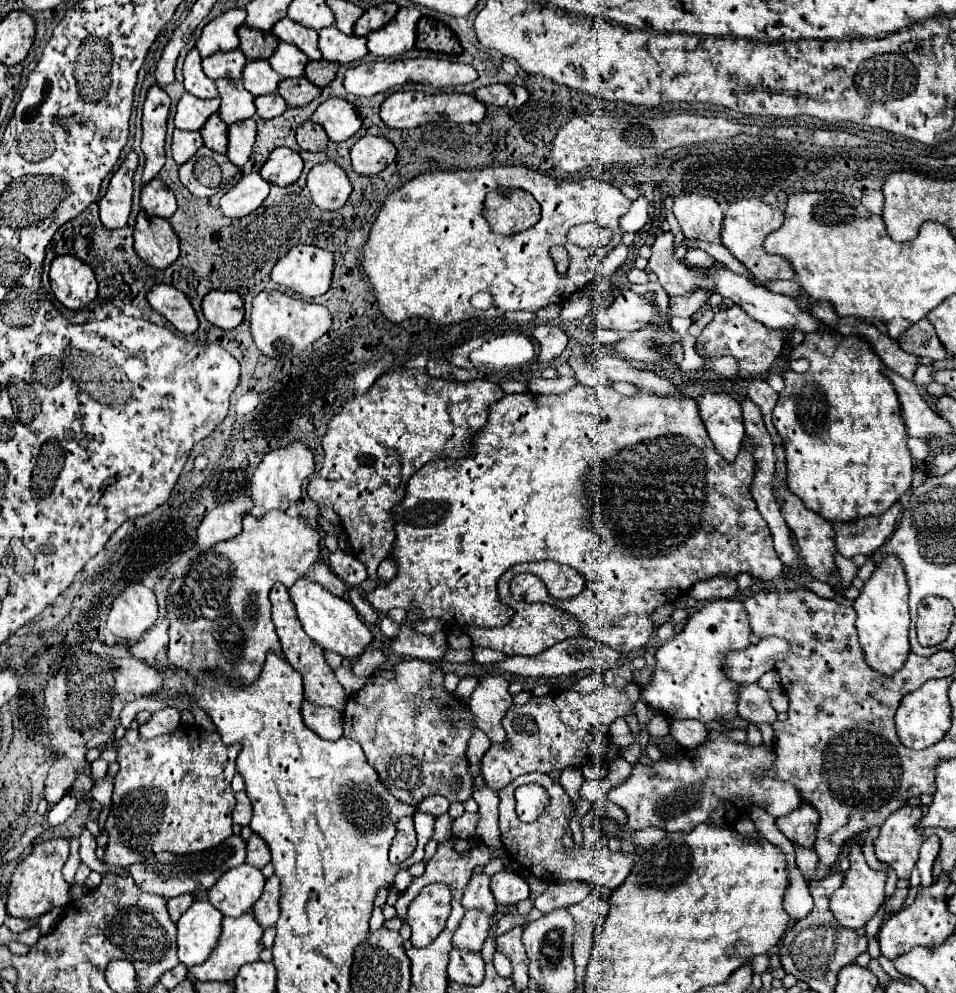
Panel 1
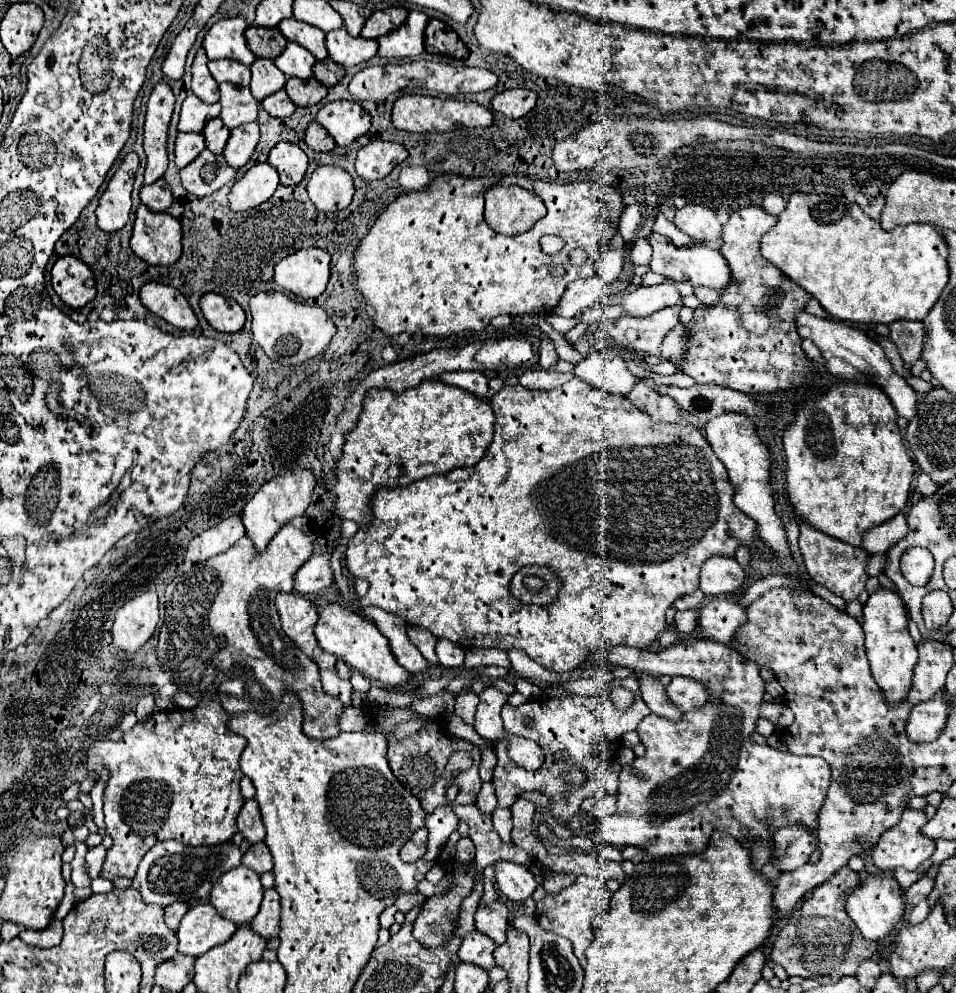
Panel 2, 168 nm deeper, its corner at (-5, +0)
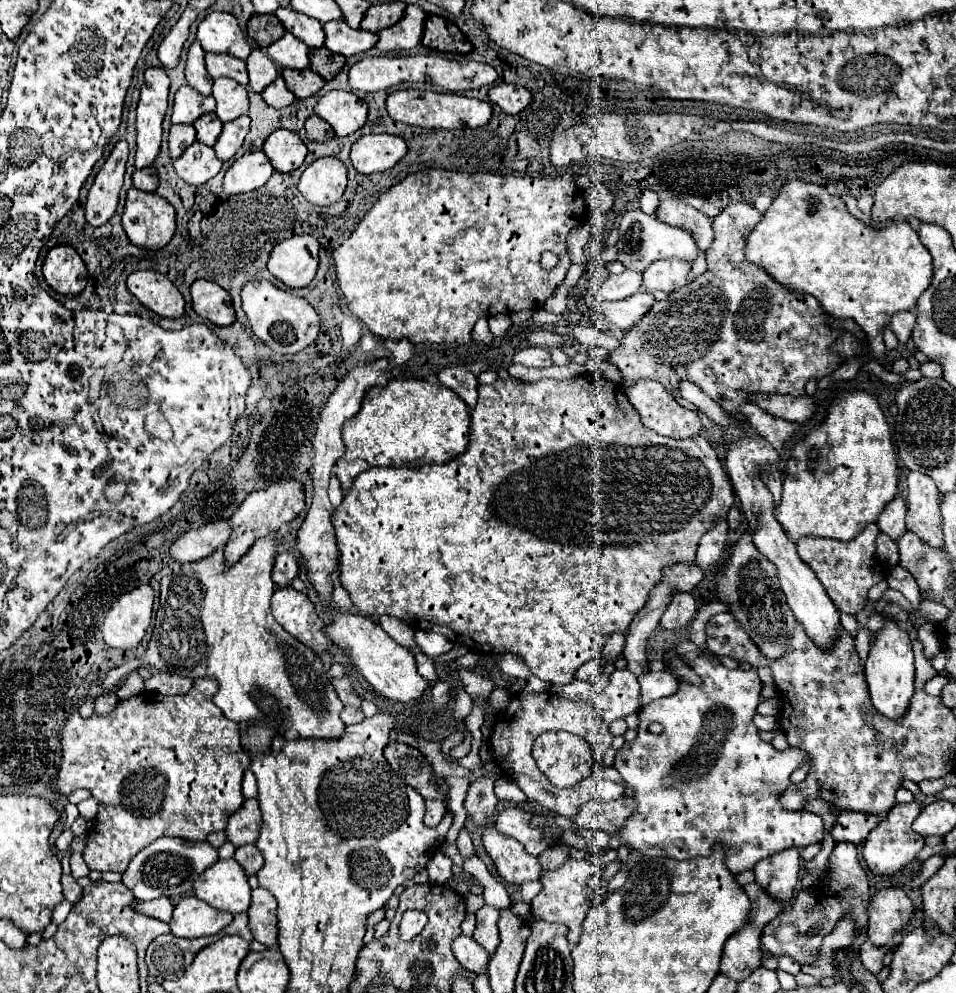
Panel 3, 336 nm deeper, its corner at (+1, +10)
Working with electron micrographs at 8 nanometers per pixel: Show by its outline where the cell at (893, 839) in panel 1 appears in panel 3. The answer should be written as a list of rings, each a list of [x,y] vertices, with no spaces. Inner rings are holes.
[[[918,802],[910,804],[896,804],[886,820],[882,820],[866,838],[862,854],[868,864],[868,868],[874,874],[894,874],[896,870],[902,870],[906,864],[910,864],[916,854],[924,848],[924,838],[912,830],[912,822],[918,818],[922,806]]]

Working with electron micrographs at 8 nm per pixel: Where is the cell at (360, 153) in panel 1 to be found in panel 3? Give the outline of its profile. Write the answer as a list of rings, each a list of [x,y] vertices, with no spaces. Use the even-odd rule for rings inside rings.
[[[368,134],[354,142],[350,160],[360,174],[374,174],[392,168],[406,150],[406,142],[400,136]]]

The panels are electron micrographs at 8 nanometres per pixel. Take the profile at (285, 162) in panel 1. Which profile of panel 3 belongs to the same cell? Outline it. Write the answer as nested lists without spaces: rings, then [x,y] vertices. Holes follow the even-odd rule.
[[[276,130],[264,142],[264,152],[276,172],[292,172],[306,158],[306,146],[292,130]]]

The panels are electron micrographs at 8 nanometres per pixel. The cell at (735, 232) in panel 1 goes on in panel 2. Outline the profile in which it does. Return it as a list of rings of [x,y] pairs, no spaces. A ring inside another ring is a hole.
[[[748,206],[730,214],[722,230],[722,246],[720,254],[726,258],[730,266],[730,284],[720,290],[720,300],[714,306],[700,304],[694,310],[694,318],[684,326],[688,332],[688,346],[684,362],[678,366],[680,372],[692,376],[698,384],[716,382],[722,386],[730,386],[740,392],[752,394],[770,394],[792,390],[800,386],[814,386],[816,372],[814,364],[802,352],[802,338],[798,336],[796,316],[806,308],[810,296],[798,284],[790,282],[790,278],[782,276],[776,266],[770,266],[760,256],[760,238],[776,224],[776,218],[770,216],[764,208]]]

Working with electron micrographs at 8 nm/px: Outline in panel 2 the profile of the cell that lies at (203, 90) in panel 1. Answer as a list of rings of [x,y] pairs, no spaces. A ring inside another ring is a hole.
[[[198,48],[192,64],[192,92],[206,104],[218,102],[218,84],[208,70],[208,56],[204,48]]]

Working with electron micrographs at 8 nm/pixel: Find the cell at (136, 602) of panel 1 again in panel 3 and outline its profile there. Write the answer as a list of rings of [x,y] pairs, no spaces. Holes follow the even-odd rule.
[[[148,584],[122,594],[108,610],[102,634],[110,648],[134,648],[144,638],[150,624],[154,604],[154,592]]]

